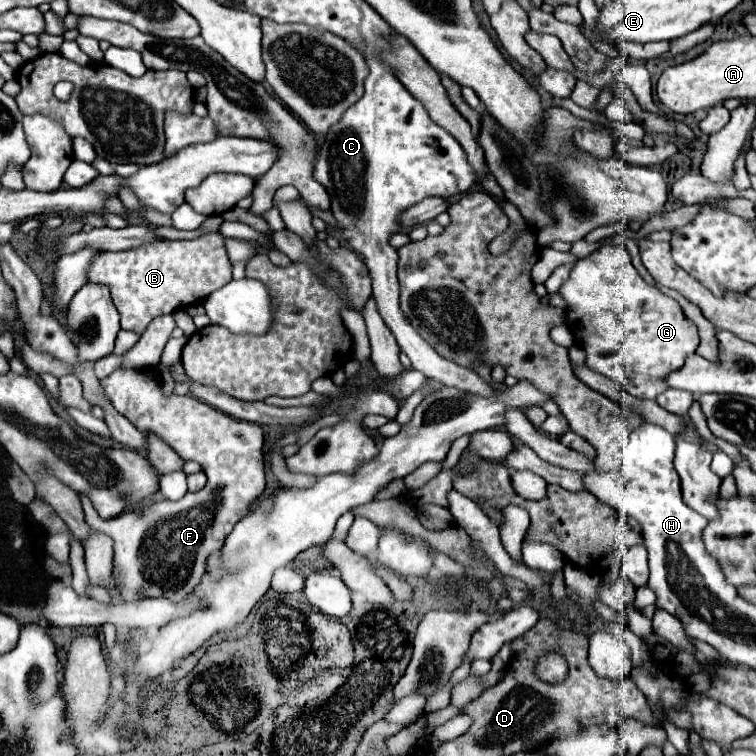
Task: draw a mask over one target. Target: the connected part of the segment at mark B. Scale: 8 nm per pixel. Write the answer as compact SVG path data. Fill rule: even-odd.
M219 232L199 236L195 240L153 240L137 248L121 252L99 252L93 256L93 262L87 272L87 282L105 284L111 290L115 308L121 314L121 328L141 334L147 324L161 314L171 314L179 308L187 308L205 300L213 290L225 286L231 280L231 262L225 252L225 238Z

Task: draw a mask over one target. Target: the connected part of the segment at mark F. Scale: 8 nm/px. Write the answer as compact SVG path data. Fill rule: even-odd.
M117 368L109 378L99 380L99 386L103 392L103 398L111 402L111 406L125 414L131 424L143 432L153 434L161 438L165 444L169 444L183 460L199 462L203 472L207 474L207 486L199 492L187 492L181 500L171 502L155 502L145 516L133 516L131 510L121 512L113 518L99 518L91 500L83 494L81 508L85 512L85 522L93 530L101 530L115 542L115 568L121 570L121 576L117 580L121 594L125 600L141 600L141 598L157 598L165 596L173 602L181 600L185 594L189 594L205 574L205 560L209 552L223 546L227 534L233 530L233 524L247 514L251 502L255 502L265 492L265 474L263 474L263 430L257 424L251 422L237 422L235 418L223 414L221 410L211 408L209 404L193 398L193 396L167 396L161 388L159 372L157 368Z

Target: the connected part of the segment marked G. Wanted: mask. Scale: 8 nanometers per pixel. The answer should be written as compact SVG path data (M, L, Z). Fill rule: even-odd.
M601 246L587 258L577 260L569 280L559 290L565 300L565 324L571 330L575 344L585 350L585 364L623 386L629 396L657 398L667 390L665 376L685 366L685 360L695 354L699 346L697 326L685 316L677 300L663 294L655 286L647 284L635 266L625 246Z

